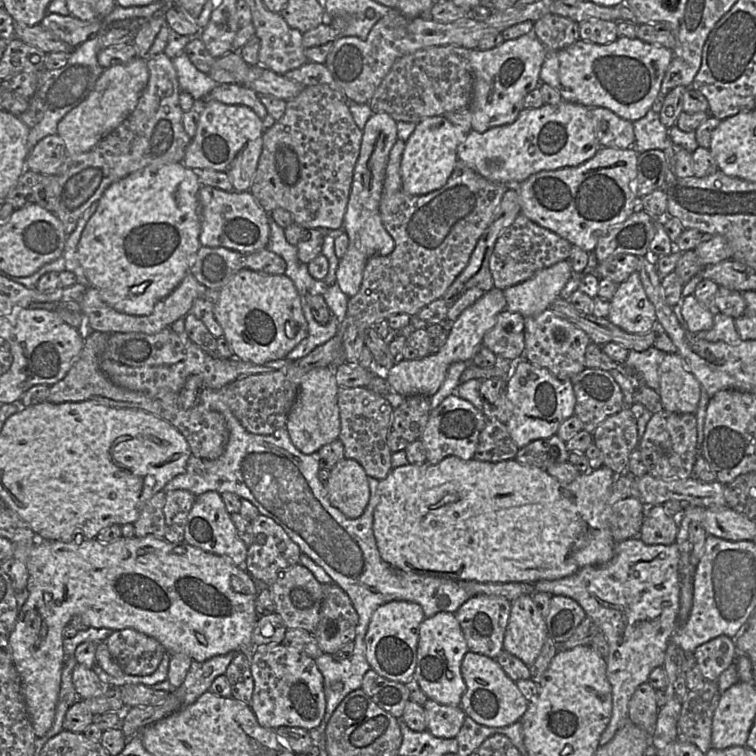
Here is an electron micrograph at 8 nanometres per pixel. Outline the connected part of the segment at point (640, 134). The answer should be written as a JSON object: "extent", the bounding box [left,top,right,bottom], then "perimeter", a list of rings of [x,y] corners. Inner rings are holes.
{"extent":[633,109,671,154],"perimeter":[[[651,109],[643,118],[633,122],[633,128],[633,148],[638,154],[654,149],[665,150],[671,144],[669,129],[661,123],[659,113]]]}

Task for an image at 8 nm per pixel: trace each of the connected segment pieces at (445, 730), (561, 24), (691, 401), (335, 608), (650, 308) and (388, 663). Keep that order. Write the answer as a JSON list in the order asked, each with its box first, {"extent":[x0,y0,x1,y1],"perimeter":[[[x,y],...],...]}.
[{"extent":[423,698,466,738],"perimeter":[[[429,698],[423,706],[426,712],[427,730],[432,735],[438,738],[457,736],[466,717],[461,706],[440,704]]]},{"extent":[533,13,580,51],"perimeter":[[[552,13],[534,22],[533,32],[548,51],[562,50],[580,39],[579,23]]]},{"extent":[658,353,701,414],"perimeter":[[[666,353],[658,369],[659,395],[664,410],[696,414],[701,384],[678,353]]]},{"extent":[313,584,359,655],"perimeter":[[[322,584],[322,592],[319,622],[313,635],[321,651],[332,655],[346,643],[354,641],[359,617],[349,596],[337,584]]]},{"extent":[607,270,658,334],"perimeter":[[[638,270],[618,285],[607,318],[633,334],[646,334],[658,328],[655,308],[644,290]]]},{"extent":[365,600,424,684],"perimeter":[[[394,600],[379,606],[365,635],[365,656],[370,667],[380,676],[403,684],[414,677],[419,627],[424,619],[422,607],[414,602]]]}]

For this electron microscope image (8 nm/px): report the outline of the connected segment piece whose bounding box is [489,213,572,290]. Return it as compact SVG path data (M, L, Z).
M523 214L498 237L489 260L494 287L504 290L530 279L538 271L568 260L572 244L556 233L539 226Z

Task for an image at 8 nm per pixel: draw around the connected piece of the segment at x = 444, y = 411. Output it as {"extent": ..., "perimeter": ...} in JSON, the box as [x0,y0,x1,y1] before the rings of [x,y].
{"extent":[421,394,486,464],"perimeter":[[[457,394],[447,396],[435,409],[431,410],[421,440],[426,449],[427,462],[436,464],[450,455],[464,460],[474,458],[479,436],[486,423],[482,410]]]}

